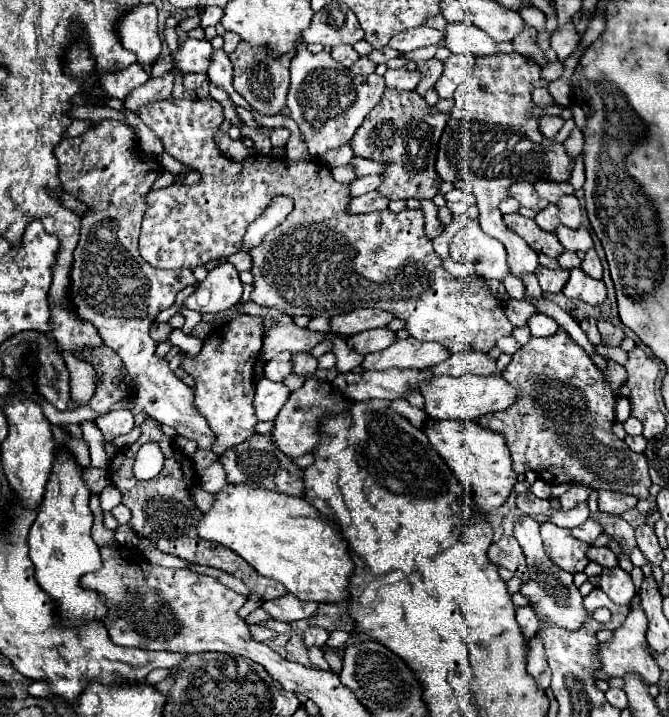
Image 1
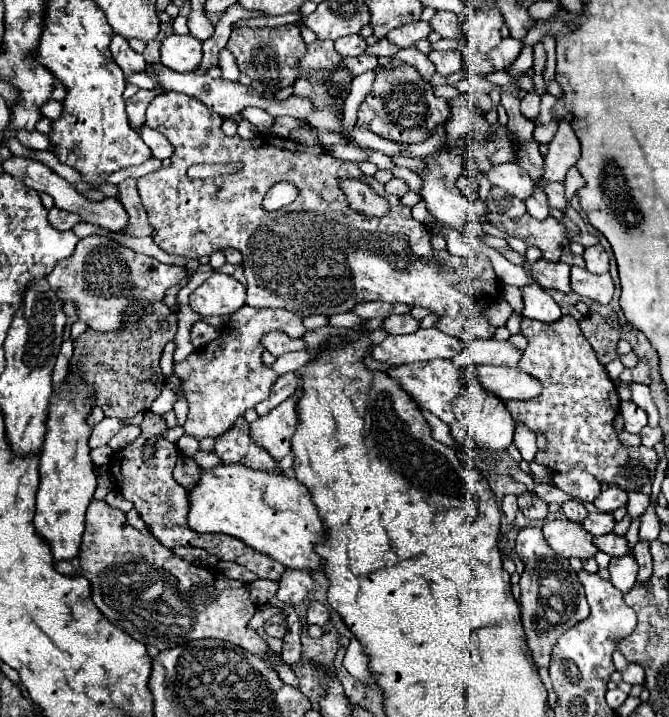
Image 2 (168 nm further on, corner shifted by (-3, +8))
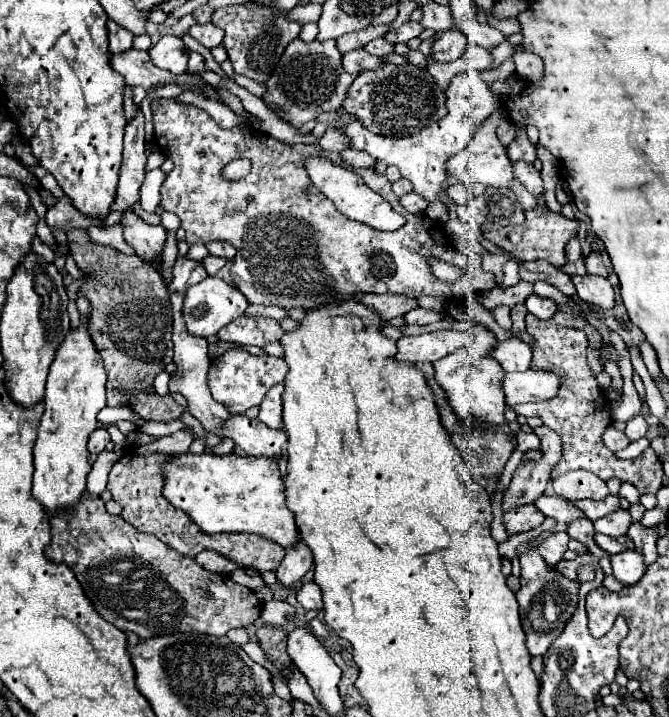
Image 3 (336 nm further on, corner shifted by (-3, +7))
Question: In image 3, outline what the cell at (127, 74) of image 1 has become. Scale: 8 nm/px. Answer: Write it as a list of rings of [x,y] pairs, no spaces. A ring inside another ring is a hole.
[[[109,21],[107,29],[109,29],[109,51],[111,53],[119,55],[119,53],[125,53],[133,47],[133,35],[127,29],[123,29],[115,21]]]

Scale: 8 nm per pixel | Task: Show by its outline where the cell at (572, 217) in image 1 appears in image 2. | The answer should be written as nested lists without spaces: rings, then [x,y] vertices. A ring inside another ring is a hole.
[[[543,178],[535,180],[535,186],[543,186],[545,188],[545,194],[547,194],[547,204],[551,208],[557,208],[557,210],[565,210],[567,202],[565,202],[565,188],[561,182],[547,182]]]

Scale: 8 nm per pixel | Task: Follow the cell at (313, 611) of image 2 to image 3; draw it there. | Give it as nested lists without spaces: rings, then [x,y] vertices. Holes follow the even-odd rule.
[[[305,583],[299,591],[297,591],[297,601],[303,605],[305,611],[323,609],[323,601],[321,601],[321,589],[315,583]]]

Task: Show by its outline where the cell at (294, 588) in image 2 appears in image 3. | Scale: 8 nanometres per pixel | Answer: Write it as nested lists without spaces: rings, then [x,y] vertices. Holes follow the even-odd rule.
[[[299,543],[295,549],[285,553],[285,557],[277,569],[277,579],[281,585],[295,587],[297,583],[301,583],[303,575],[311,569],[311,565],[313,565],[311,549],[305,543]]]

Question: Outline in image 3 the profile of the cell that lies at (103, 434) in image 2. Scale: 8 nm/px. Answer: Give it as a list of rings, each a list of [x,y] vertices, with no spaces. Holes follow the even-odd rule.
[[[95,429],[89,437],[89,453],[101,453],[105,449],[105,445],[111,441],[107,429]]]

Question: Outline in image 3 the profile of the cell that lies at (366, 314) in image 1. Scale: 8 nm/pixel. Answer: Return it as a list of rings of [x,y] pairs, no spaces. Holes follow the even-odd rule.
[[[363,295],[361,303],[377,311],[383,321],[389,321],[397,315],[405,315],[407,311],[417,307],[417,301],[405,295]]]

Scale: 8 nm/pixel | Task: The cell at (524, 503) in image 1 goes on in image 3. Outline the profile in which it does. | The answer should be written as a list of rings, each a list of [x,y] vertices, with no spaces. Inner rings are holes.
[[[531,503],[531,505],[519,505],[515,509],[509,509],[503,517],[503,523],[509,533],[529,531],[539,527],[545,521],[545,515]]]

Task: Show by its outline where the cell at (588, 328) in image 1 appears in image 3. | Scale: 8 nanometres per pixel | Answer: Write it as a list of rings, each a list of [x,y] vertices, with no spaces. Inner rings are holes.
[[[531,261],[531,263],[521,263],[519,265],[519,275],[523,281],[535,283],[535,281],[547,281],[549,285],[557,287],[561,293],[573,297],[575,287],[571,285],[571,277],[563,273],[559,267],[547,263],[547,261]]]

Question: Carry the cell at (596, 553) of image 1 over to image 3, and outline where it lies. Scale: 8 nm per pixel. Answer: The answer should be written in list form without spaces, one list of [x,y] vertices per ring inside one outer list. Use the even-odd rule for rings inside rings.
[[[595,535],[595,543],[607,553],[607,555],[617,555],[623,551],[633,549],[633,541],[629,537],[607,537],[607,535]]]

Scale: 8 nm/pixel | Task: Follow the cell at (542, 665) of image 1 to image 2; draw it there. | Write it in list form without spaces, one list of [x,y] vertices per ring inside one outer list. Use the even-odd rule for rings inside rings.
[[[523,528],[519,530],[515,552],[519,554],[525,570],[521,574],[521,620],[527,634],[529,648],[533,652],[533,660],[539,668],[549,666],[551,662],[551,648],[555,646],[557,638],[567,632],[577,622],[589,616],[589,606],[585,600],[585,592],[581,582],[577,580],[577,572],[569,566],[569,562],[551,552],[549,544],[545,542],[539,528]]]

